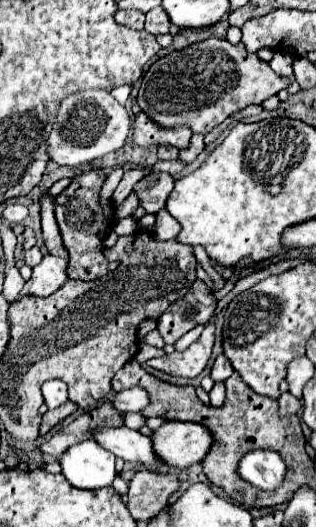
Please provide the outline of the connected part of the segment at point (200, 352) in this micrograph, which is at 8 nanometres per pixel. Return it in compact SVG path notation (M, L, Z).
M210 321L200 339L196 343L192 343L186 351L174 351L172 355L164 355L160 359L150 359L148 365L154 369L160 369L164 373L170 375L180 375L180 377L196 377L202 373L202 369L206 367L210 353L212 353L212 345L214 345L214 323Z

